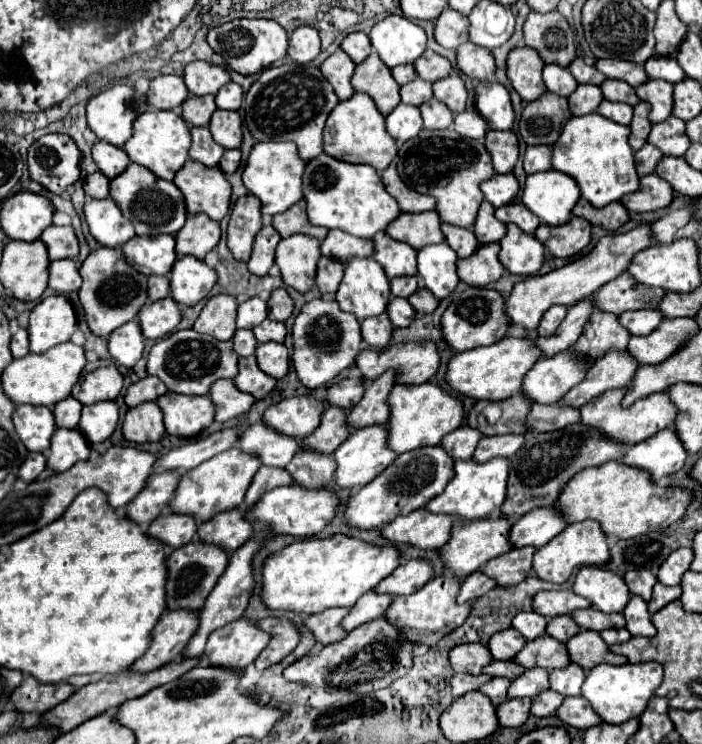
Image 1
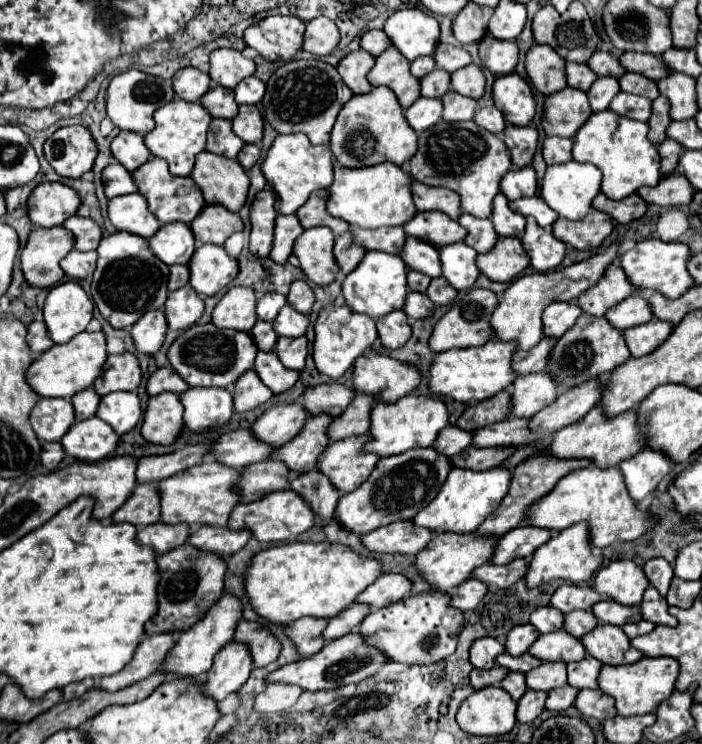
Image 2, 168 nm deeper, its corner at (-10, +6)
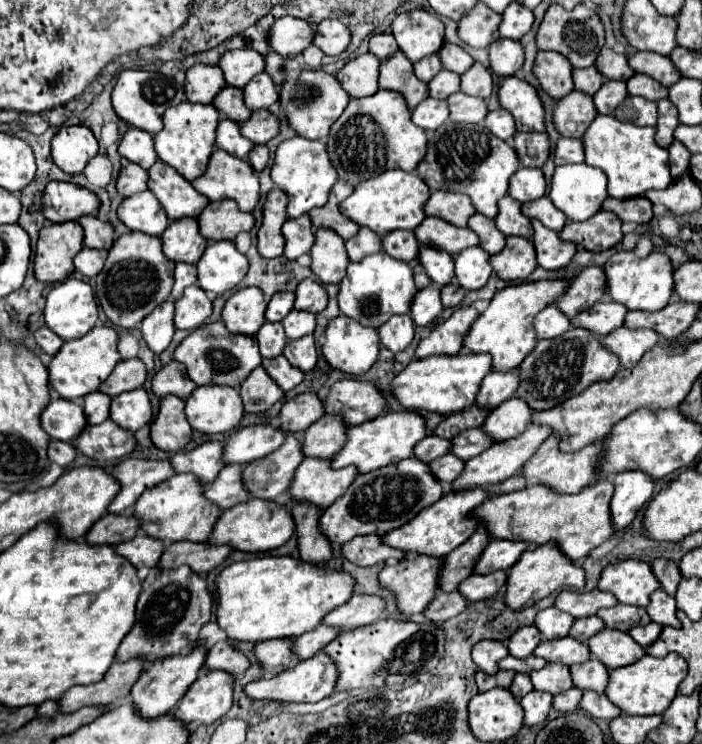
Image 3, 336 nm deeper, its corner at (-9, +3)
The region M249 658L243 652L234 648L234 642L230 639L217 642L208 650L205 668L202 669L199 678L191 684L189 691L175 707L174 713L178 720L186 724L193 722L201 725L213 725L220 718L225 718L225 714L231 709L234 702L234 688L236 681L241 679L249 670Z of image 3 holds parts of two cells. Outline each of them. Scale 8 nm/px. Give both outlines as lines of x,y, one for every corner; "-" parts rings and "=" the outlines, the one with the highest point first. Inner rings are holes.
230,639
217,642
208,650
205,668
211,670
226,670
241,679
249,670
249,658
243,652
234,648
234,642
=
202,669
199,678
175,707
175,717
186,724
197,722
203,726
225,718
234,702
237,680
226,670

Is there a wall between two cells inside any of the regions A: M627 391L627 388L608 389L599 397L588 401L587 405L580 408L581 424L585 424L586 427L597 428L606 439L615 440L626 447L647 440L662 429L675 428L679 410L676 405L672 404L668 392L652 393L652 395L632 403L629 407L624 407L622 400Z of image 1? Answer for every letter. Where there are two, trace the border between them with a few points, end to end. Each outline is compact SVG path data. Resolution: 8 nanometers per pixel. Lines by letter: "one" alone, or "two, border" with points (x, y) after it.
A: one

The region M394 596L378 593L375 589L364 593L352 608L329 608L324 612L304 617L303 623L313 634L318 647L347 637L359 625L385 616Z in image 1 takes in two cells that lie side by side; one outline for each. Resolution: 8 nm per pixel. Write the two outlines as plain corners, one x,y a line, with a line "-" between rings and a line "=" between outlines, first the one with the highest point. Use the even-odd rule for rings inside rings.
375,589
364,593
364,596
360,597
342,620
341,628
352,631
359,625
385,616
392,600
394,600
394,596
389,596
387,593
378,593
=
329,608
324,612
304,617
303,623
313,634
318,647
329,645
347,637
349,631
341,628
341,622
350,608

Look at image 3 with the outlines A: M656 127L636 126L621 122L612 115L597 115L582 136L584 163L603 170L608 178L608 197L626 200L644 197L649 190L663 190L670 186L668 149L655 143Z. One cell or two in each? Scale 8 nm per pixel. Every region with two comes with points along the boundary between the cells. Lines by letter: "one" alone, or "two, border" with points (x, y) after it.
A: one

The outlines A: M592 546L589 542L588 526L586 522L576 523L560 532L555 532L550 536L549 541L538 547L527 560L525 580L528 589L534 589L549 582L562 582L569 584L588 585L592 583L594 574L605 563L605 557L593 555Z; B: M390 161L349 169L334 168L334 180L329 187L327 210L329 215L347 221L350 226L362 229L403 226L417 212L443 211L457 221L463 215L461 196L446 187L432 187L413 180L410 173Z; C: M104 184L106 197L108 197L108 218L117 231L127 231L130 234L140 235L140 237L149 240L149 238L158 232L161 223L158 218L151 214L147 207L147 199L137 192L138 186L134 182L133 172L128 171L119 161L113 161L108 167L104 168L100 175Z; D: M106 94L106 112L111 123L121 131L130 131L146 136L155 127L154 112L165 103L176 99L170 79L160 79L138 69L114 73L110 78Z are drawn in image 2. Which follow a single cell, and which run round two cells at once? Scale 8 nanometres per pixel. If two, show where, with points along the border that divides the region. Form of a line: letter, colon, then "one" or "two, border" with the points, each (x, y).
A: one
B: two, border (413, 180), (411, 195), (417, 211)
C: two, border (136, 192), (129, 192), (108, 199)
D: one

